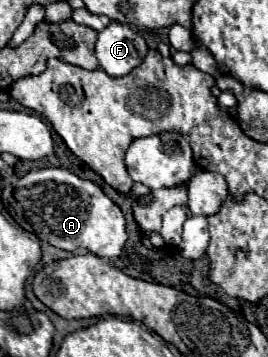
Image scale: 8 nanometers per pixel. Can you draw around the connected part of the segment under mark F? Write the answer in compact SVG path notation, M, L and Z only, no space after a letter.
M112 21L108 27L98 31L94 53L100 67L110 77L122 77L142 63L148 47L144 39L128 25Z

